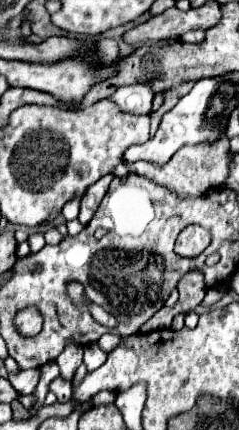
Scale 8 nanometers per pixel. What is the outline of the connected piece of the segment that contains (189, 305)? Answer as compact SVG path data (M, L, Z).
M190 271L188 275L184 275L178 283L178 293L180 293L180 299L178 303L170 309L172 311L172 317L178 315L178 313L186 313L186 311L192 311L196 309L204 295L206 295L206 285L204 285L204 277L200 271Z

